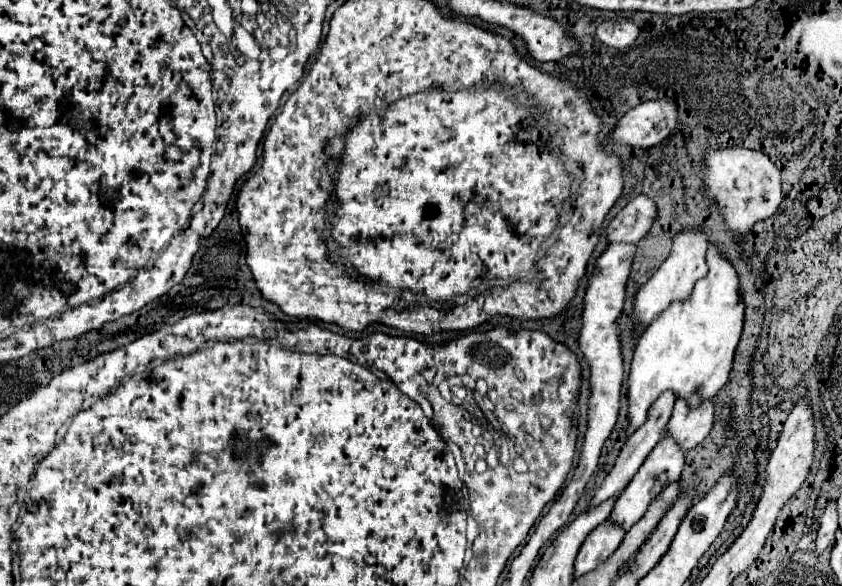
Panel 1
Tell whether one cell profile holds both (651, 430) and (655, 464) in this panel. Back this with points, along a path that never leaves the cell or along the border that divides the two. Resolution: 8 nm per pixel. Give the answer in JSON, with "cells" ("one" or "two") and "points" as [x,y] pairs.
{"cells":"two","points":[[620,493],[629,486],[641,464],[645,462],[646,457],[664,435]]}

